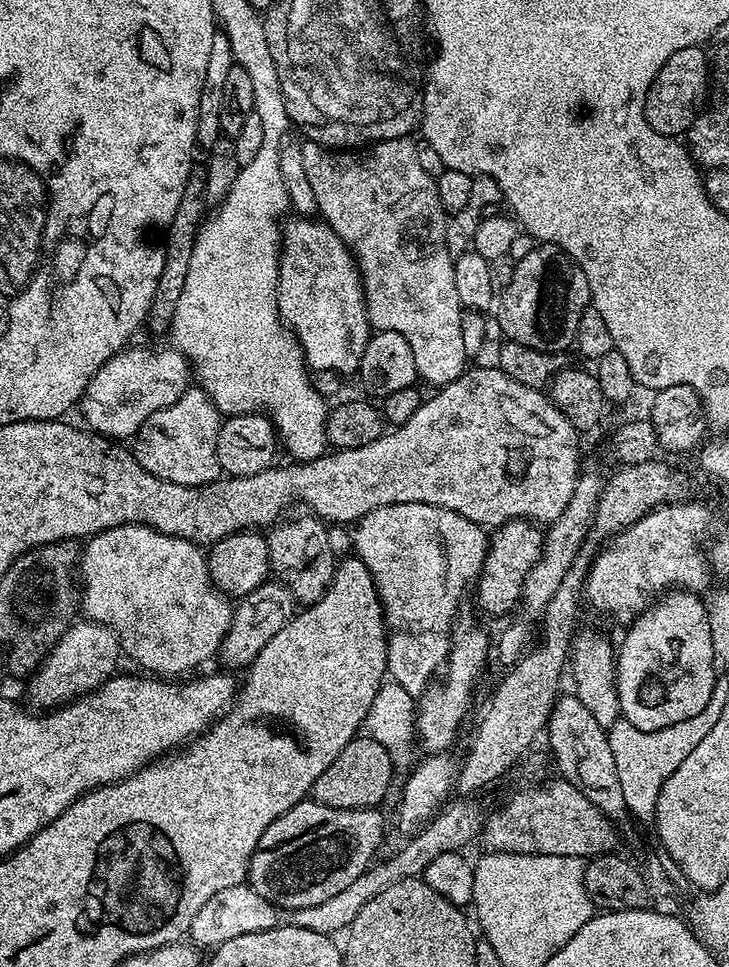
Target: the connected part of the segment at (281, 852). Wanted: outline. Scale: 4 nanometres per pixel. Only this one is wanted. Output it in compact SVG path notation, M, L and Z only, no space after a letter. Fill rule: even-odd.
M299 800L293 808L286 810L262 834L258 846L248 863L247 883L262 898L266 898L279 909L316 906L334 894L341 893L350 882L362 875L373 863L376 851L384 840L384 816L376 808L331 808L317 800Z

